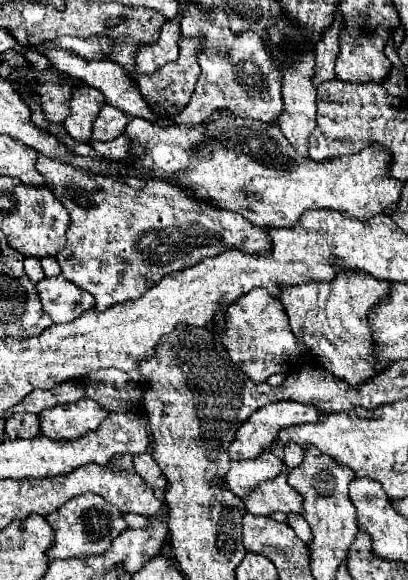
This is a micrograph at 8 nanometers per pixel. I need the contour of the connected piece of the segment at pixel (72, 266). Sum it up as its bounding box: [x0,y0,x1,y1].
[37,154,273,312]

